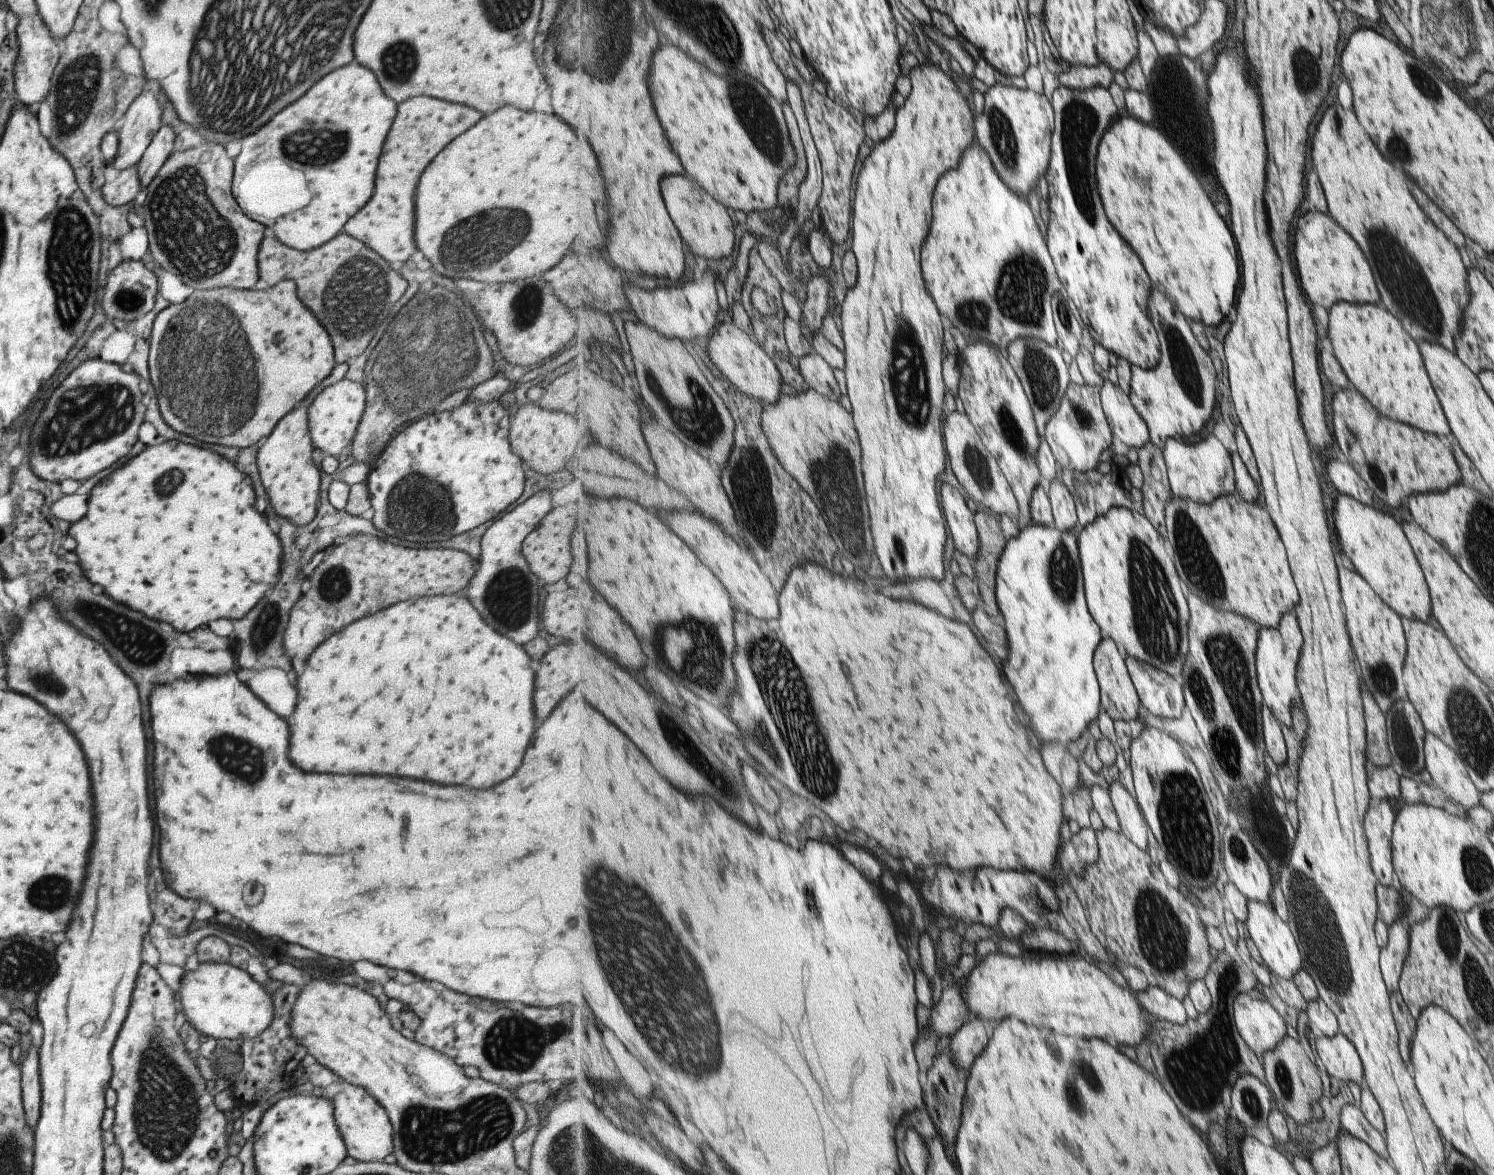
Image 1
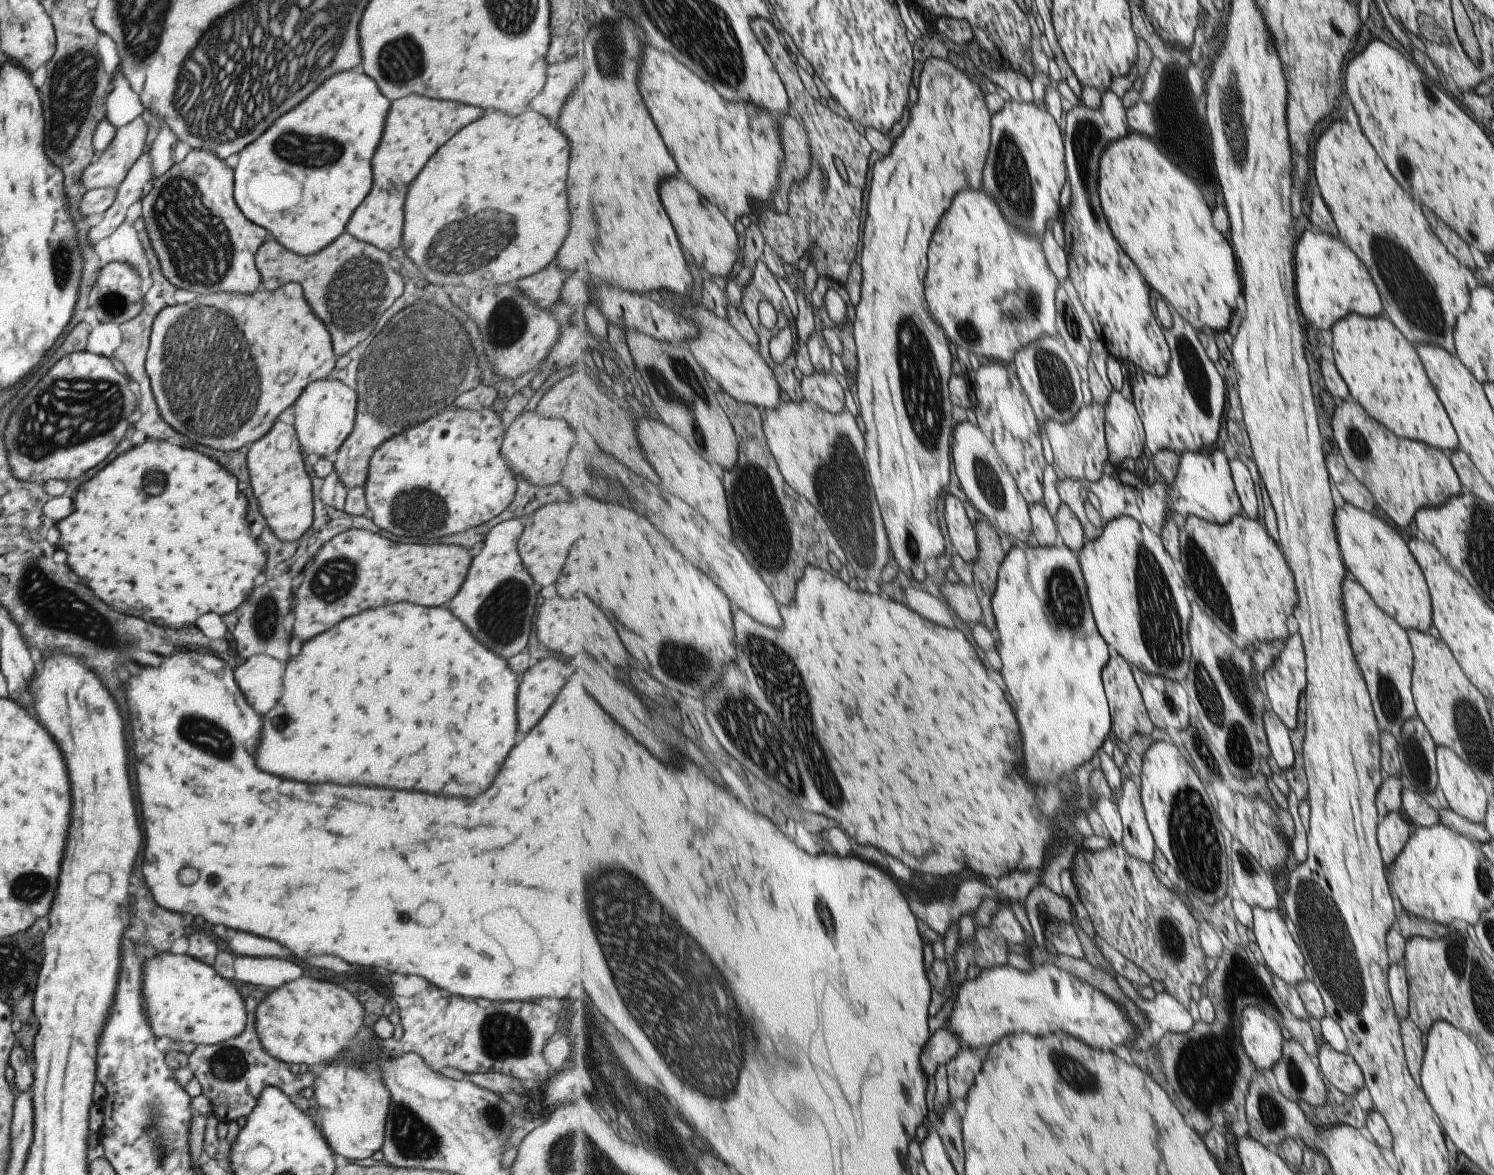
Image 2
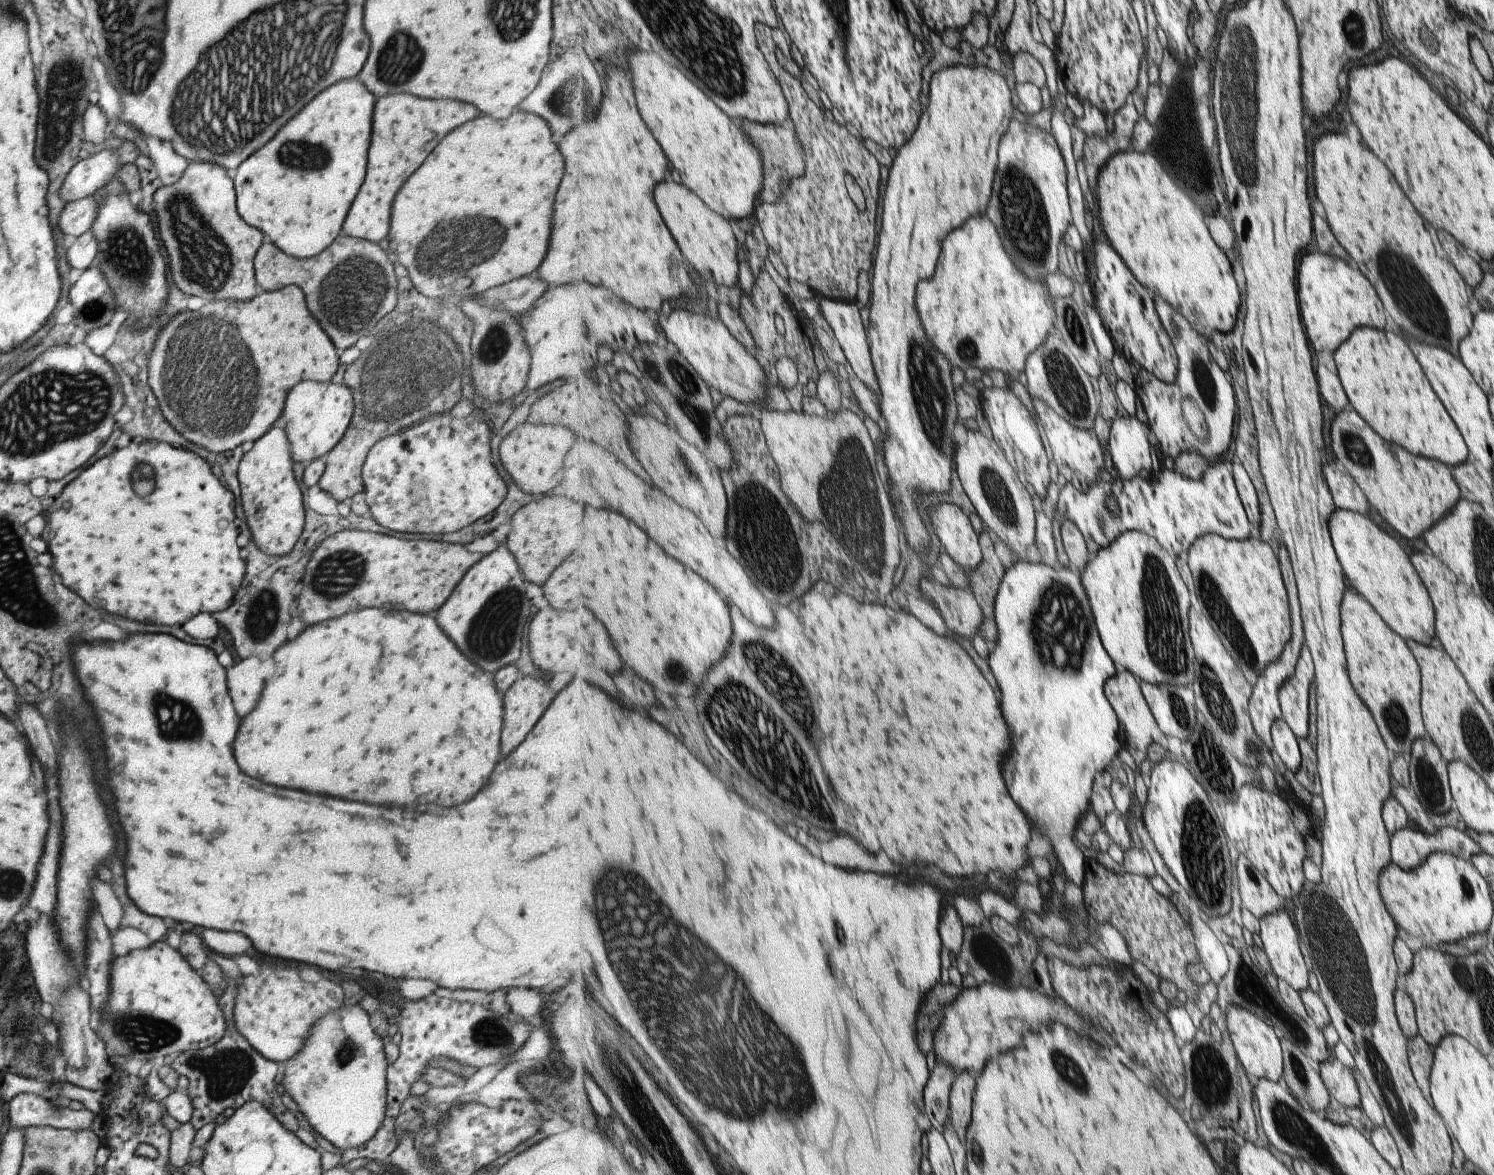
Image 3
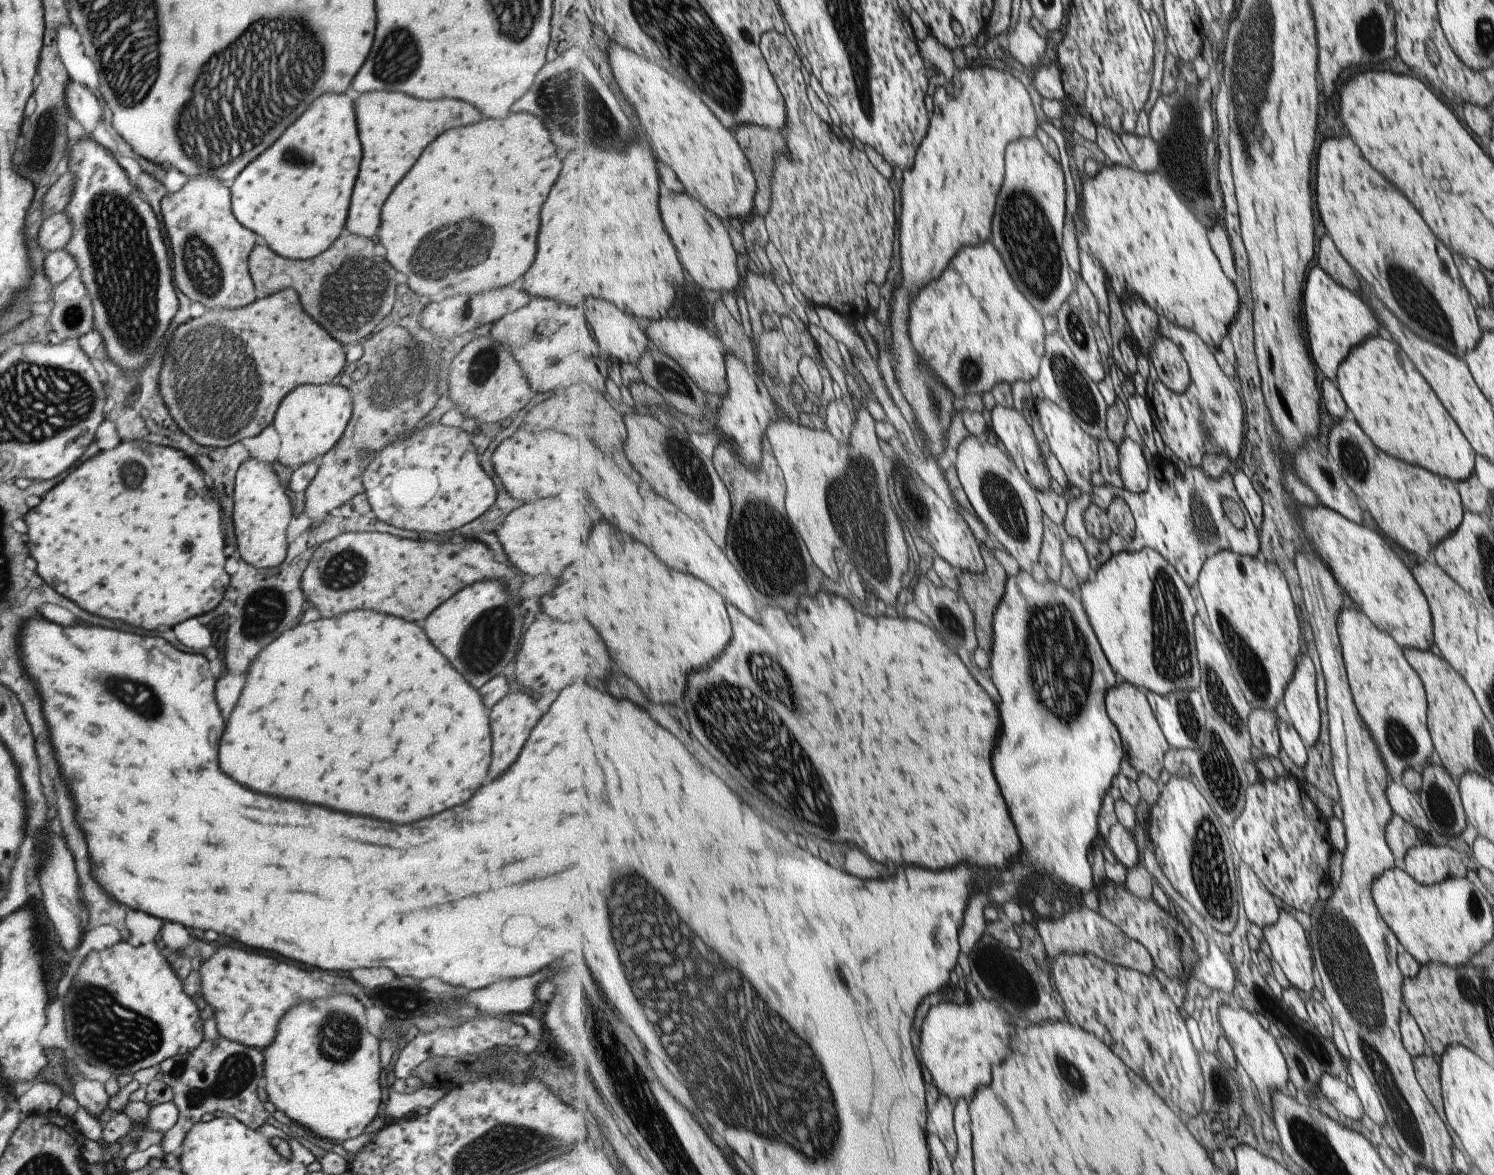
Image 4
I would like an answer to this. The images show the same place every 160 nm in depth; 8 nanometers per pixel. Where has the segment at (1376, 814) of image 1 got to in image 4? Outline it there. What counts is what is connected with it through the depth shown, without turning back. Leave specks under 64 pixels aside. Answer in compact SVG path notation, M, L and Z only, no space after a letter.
M1421 844L1407 849L1403 870L1417 884L1431 886L1449 877L1465 877L1467 869L1476 869L1472 856L1463 857L1449 847Z

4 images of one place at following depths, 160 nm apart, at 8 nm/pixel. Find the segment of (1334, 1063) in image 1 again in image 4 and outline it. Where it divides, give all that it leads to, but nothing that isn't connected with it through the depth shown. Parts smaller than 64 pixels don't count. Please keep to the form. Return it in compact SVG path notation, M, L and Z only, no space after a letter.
M1322 1074L1316 1084L1316 1090L1326 1098L1326 1101L1345 1118L1358 1121L1364 1112L1354 1089L1337 1077Z

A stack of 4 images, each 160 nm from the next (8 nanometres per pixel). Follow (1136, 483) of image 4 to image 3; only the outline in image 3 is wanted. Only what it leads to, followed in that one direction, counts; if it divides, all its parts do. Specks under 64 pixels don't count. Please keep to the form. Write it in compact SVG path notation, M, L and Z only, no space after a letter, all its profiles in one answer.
M1129 414L1114 420L1111 427L1110 451L1121 479L1134 479L1141 474L1143 468L1150 469L1148 462L1151 460L1151 450L1154 446L1149 440L1151 431L1149 425L1145 426L1143 422L1139 422L1136 417L1131 417Z

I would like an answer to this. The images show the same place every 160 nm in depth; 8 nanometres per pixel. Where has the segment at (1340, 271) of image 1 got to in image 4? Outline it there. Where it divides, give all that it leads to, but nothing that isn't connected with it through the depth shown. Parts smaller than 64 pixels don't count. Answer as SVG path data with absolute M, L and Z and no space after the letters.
M1319 267L1311 269L1307 275L1307 284L1303 291L1302 308L1307 330L1308 351L1315 366L1323 378L1336 379L1336 372L1342 360L1359 342L1377 335L1378 320L1370 311L1370 306L1357 298L1345 287L1335 284Z

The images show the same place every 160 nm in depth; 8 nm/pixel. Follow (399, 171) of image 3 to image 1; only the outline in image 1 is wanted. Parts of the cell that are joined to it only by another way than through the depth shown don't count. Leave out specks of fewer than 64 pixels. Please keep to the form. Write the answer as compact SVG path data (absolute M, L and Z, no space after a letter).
M415 96L397 105L395 116L387 131L377 163L375 182L370 199L342 226L342 232L366 244L375 254L388 263L404 263L416 250L414 237L414 190L421 172L435 158L435 155L456 136L471 128L482 114L463 104L439 102L437 98Z

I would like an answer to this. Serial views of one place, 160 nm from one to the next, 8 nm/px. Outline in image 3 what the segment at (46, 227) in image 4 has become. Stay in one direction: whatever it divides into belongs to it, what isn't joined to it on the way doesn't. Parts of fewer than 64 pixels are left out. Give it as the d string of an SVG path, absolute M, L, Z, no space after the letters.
M93 196L65 203L57 219L57 228L65 236L81 236L89 231L96 215L96 200Z

